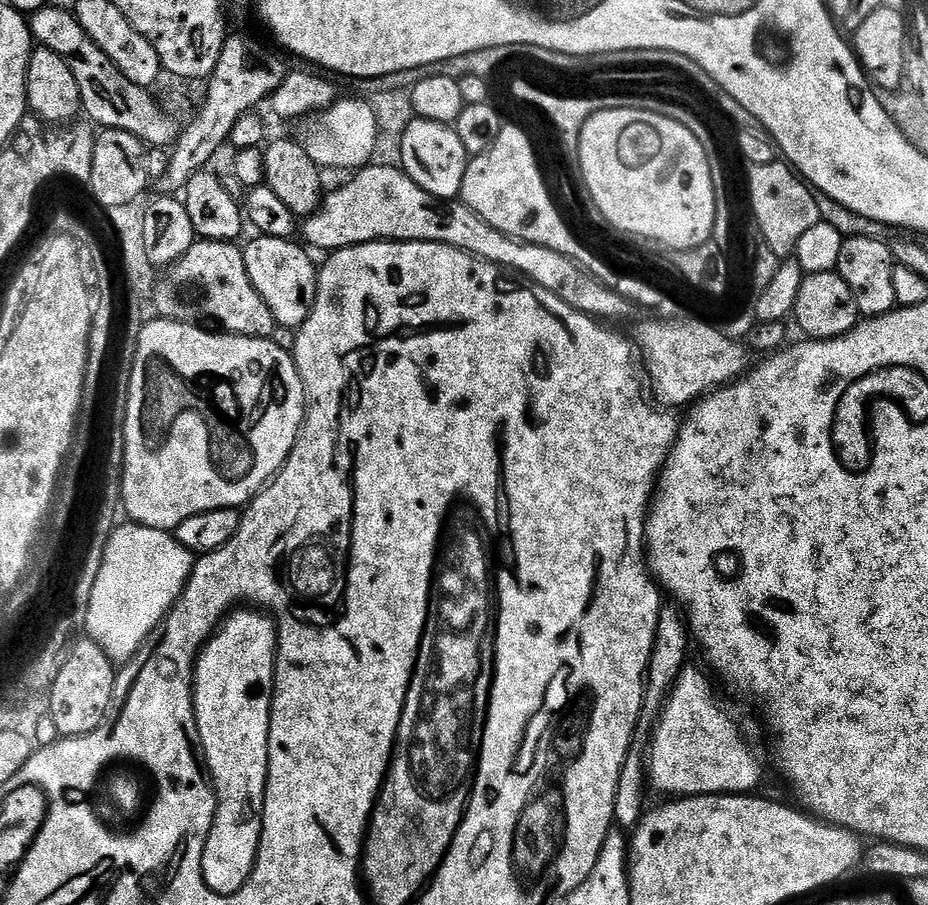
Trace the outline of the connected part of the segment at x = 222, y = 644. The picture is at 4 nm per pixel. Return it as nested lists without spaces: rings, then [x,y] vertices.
[[[236,610],[231,614],[225,615],[224,619],[219,621],[218,627],[211,636],[208,637],[206,643],[201,647],[196,658],[196,670],[194,673],[194,699],[196,701],[196,725],[198,726],[198,734],[200,735],[200,745],[204,747],[204,763],[208,766],[208,775],[212,781],[212,786],[216,790],[216,817],[212,823],[210,834],[204,843],[204,855],[210,858],[216,864],[220,864],[224,860],[224,856],[241,856],[247,862],[255,861],[256,852],[260,848],[260,835],[262,834],[262,826],[264,825],[264,795],[266,794],[266,786],[268,785],[268,735],[270,734],[270,722],[272,721],[272,690],[276,683],[276,621],[271,615],[265,614],[260,610],[248,610],[252,612],[240,612],[244,610]]]

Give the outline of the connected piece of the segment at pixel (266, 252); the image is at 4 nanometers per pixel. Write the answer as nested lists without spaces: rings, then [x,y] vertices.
[[[261,234],[256,238],[257,240],[250,241],[242,248],[250,282],[254,290],[262,294],[266,306],[270,306],[277,325],[298,330],[308,320],[316,301],[317,265],[312,265],[311,258],[291,239],[284,240]]]

